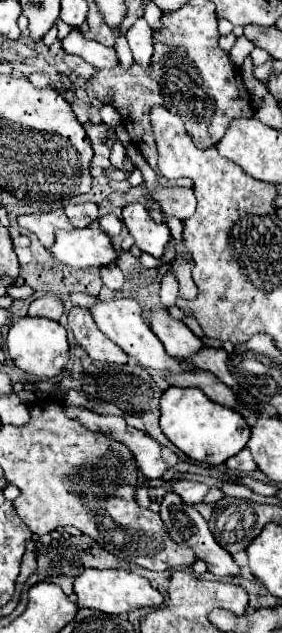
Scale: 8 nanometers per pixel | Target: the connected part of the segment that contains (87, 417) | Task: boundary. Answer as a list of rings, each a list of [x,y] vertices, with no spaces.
[[[68,406],[68,410],[74,418],[84,422],[84,426],[88,426],[88,430],[92,430],[92,432],[110,430],[110,434],[114,434],[114,438],[124,440],[126,446],[136,454],[140,468],[148,478],[162,478],[162,474],[170,470],[170,466],[162,460],[160,452],[156,450],[156,440],[152,440],[146,432],[128,426],[122,416],[98,416],[90,410],[74,408],[74,406]]]

